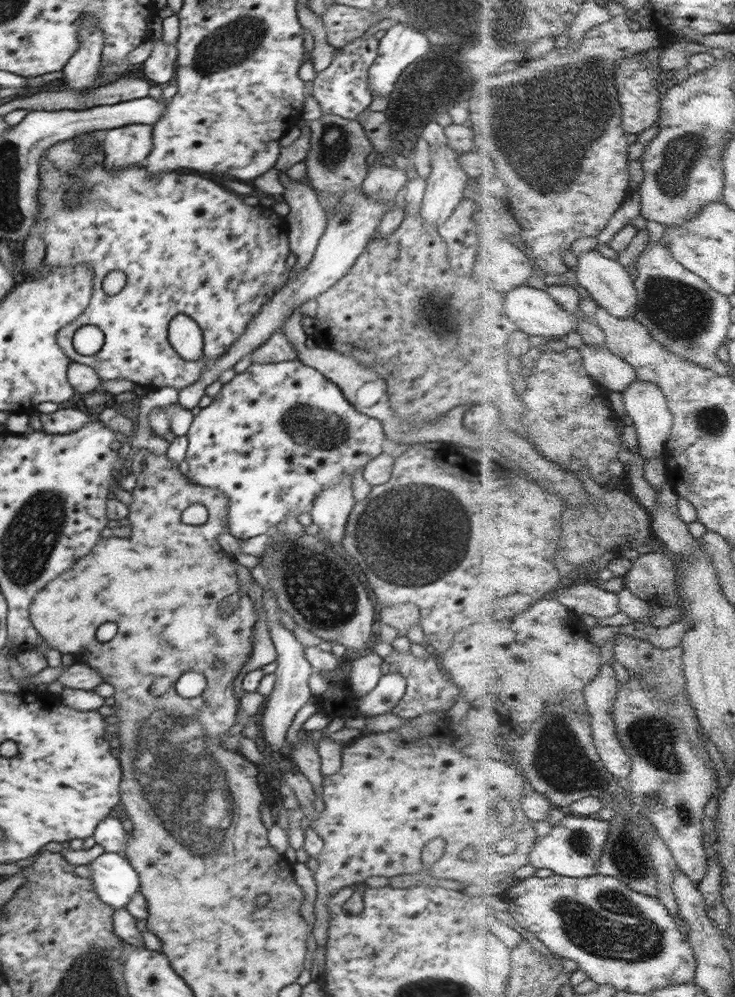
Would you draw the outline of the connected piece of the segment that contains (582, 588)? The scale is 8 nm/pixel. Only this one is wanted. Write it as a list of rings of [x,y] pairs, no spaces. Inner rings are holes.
[[[588,583],[563,589],[558,599],[582,617],[610,618],[621,612],[618,593]]]

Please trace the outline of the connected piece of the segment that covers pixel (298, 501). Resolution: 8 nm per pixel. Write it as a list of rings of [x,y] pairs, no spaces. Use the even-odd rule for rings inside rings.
[[[299,360],[293,362],[281,361],[278,363],[253,363],[243,374],[237,374],[230,382],[223,384],[220,392],[214,396],[210,405],[202,408],[194,418],[188,432],[185,434],[188,448],[185,459],[188,463],[188,476],[190,480],[201,487],[210,487],[228,495],[228,526],[227,532],[240,540],[248,540],[261,534],[270,534],[273,527],[284,519],[286,515],[301,515],[311,509],[312,501],[320,495],[320,492],[340,483],[342,479],[352,477],[361,466],[374,460],[382,453],[382,442],[386,438],[382,422],[376,418],[363,415],[358,412],[346,400],[340,387],[325,378],[312,366],[307,366]]]

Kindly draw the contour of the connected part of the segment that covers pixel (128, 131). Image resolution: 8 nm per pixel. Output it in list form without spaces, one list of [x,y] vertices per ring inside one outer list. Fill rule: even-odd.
[[[129,124],[104,132],[104,170],[112,172],[128,166],[143,166],[152,151],[152,129],[153,125]]]

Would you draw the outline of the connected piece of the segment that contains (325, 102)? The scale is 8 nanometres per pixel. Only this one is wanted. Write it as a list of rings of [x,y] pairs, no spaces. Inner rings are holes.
[[[374,36],[350,40],[346,46],[336,49],[326,70],[317,72],[310,88],[314,100],[320,104],[322,114],[336,114],[346,120],[355,120],[370,106],[373,94],[368,90],[368,71],[378,56],[378,44],[378,38]]]

